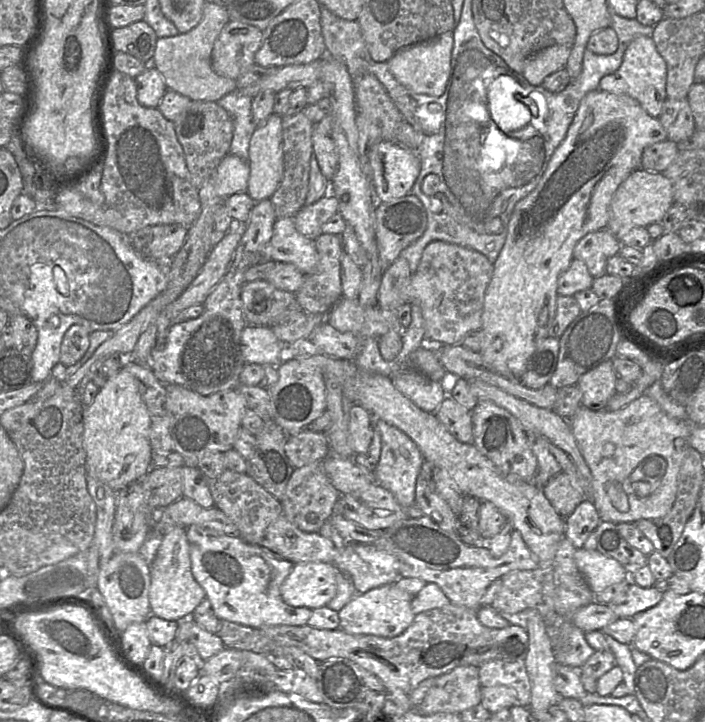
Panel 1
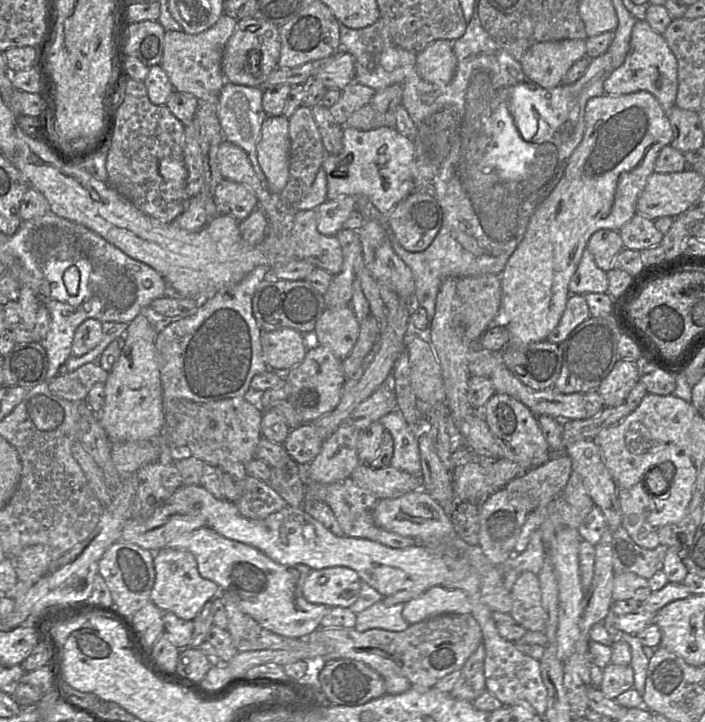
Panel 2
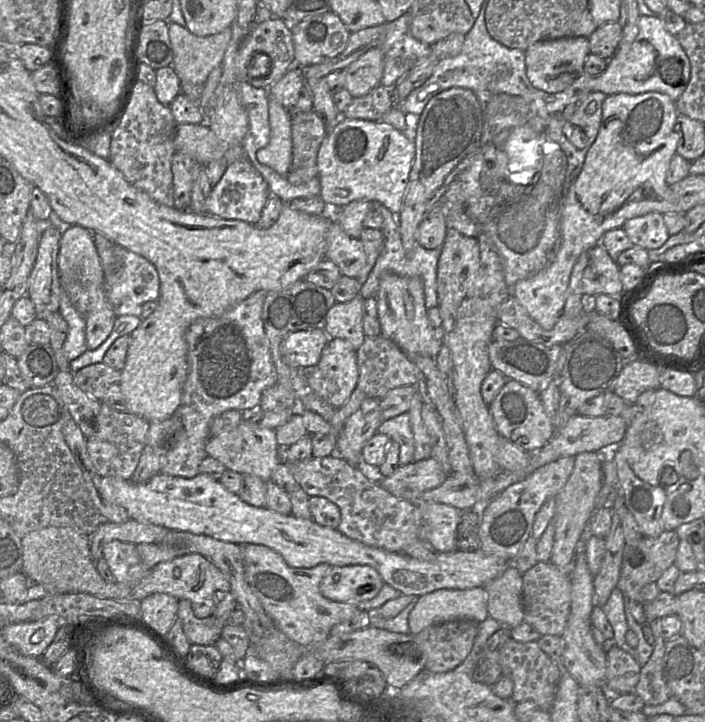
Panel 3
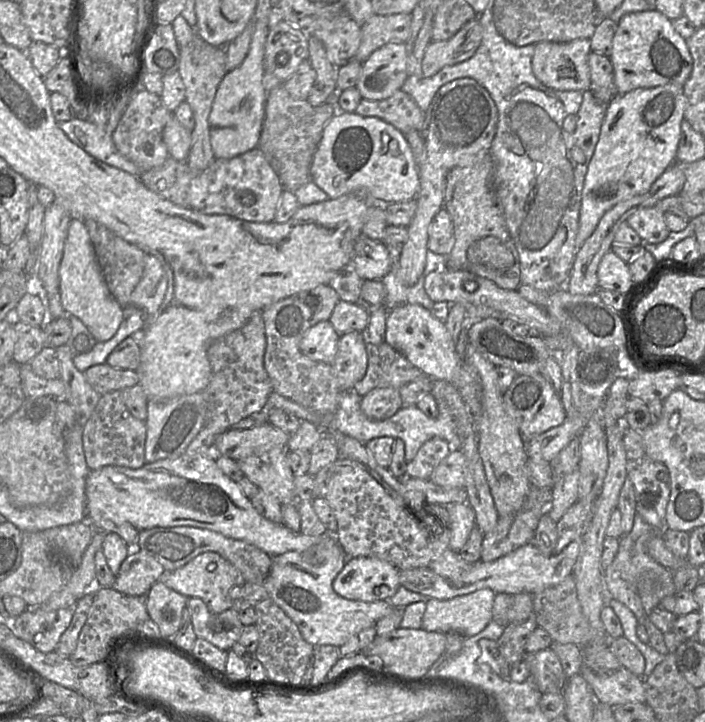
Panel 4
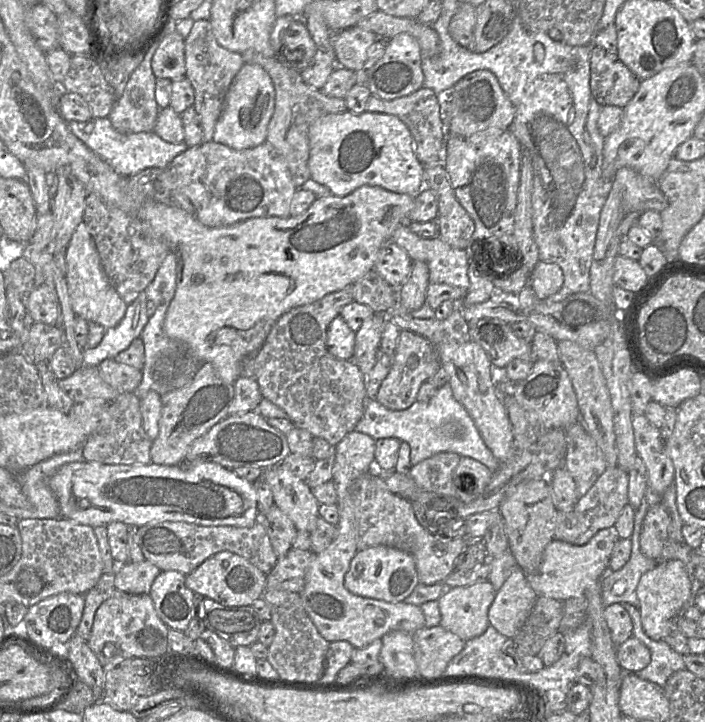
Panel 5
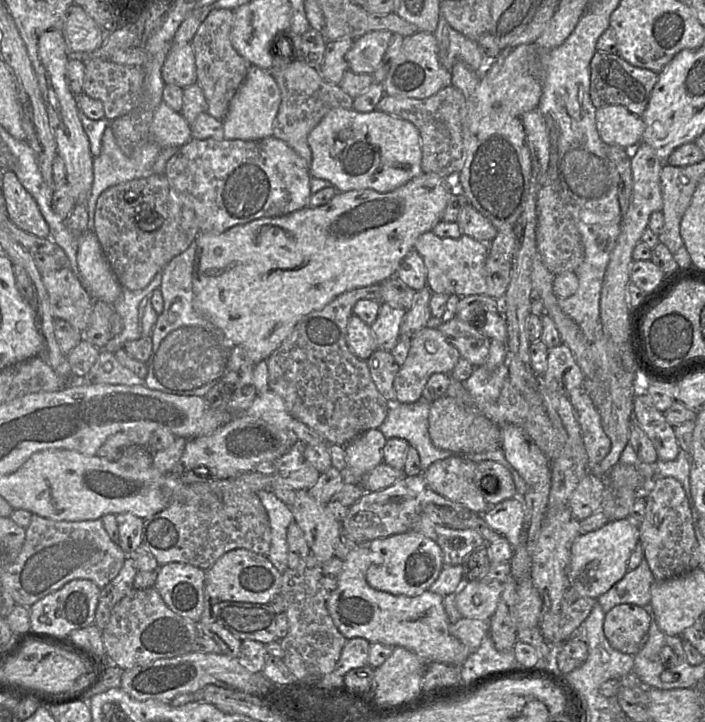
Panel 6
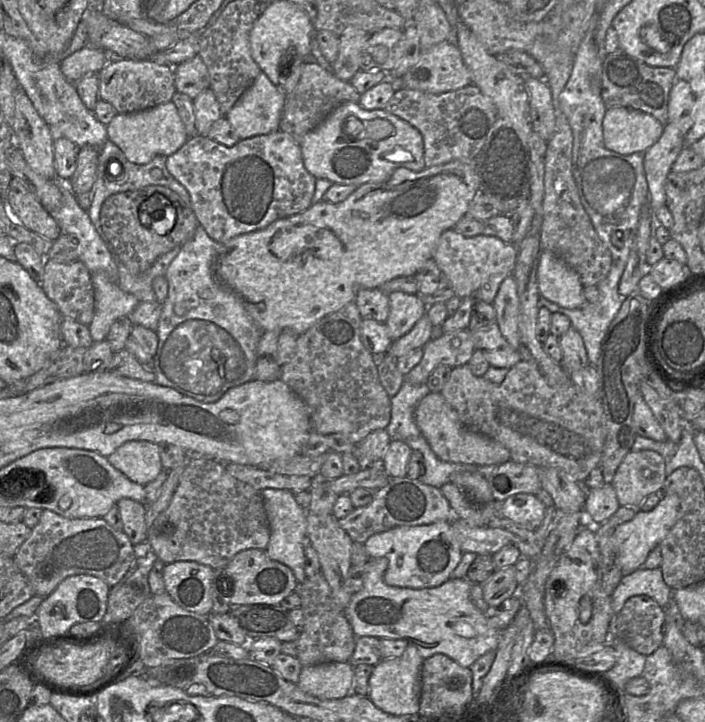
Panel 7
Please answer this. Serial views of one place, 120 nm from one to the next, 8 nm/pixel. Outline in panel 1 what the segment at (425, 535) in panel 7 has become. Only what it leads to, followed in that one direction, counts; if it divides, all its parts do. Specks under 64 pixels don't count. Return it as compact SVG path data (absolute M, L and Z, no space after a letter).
M296 563L281 585L281 597L292 607L306 607L314 610L327 606L337 594L337 572L341 572L340 569L330 563Z

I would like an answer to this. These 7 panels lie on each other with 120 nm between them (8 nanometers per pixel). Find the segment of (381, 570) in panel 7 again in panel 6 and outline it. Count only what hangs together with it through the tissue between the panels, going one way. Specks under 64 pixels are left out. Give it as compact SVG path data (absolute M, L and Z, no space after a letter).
M358 545L343 560L342 571L337 578L336 589L328 595L326 606L339 632L348 640L363 638L370 643L380 643L390 647L404 647L414 652L426 662L440 662L461 666L470 656L469 648L453 637L449 632L450 622L443 605L443 596L425 591L414 597L392 595L371 588L366 581L366 572L373 565L380 565L382 558L368 549L366 545Z

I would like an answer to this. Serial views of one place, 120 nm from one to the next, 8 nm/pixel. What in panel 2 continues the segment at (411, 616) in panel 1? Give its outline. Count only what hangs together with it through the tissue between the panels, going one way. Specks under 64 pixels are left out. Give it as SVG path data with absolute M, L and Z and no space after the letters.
M382 601L376 602L369 608L356 614L355 630L359 632L371 629L383 629L401 632L409 627L409 623L402 617L405 603L386 606Z

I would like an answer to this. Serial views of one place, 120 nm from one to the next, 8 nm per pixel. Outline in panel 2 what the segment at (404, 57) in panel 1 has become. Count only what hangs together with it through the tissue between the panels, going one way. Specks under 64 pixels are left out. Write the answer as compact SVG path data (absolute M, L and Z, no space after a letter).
M436 40L417 53L415 68L422 79L440 86L452 80L457 66L452 42Z

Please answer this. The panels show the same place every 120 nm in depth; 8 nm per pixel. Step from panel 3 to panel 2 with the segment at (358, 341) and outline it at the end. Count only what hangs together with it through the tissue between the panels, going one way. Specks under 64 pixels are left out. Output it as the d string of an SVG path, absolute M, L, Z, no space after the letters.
M349 305L326 309L315 325L317 342L325 345L340 359L353 349L359 337L360 322Z

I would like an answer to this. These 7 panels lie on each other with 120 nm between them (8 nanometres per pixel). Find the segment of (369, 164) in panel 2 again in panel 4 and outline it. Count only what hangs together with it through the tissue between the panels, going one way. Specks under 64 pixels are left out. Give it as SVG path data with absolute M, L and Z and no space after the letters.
M339 111L326 124L310 166L311 180L329 199L364 190L374 202L415 199L420 188L418 165L404 134L384 120Z

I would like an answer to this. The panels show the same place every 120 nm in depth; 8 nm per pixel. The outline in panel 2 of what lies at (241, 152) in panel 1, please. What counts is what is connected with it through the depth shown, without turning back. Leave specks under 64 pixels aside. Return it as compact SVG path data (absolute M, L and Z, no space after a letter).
M225 82L218 94L218 118L225 139L242 148L263 185L267 185L266 177L258 163L256 146L261 137L261 128L267 115L262 106L264 89L261 87L244 86Z

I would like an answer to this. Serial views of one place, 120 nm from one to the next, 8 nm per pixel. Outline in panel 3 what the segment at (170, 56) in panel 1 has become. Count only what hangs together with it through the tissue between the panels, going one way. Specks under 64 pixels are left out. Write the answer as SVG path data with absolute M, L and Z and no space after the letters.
M170 22L168 30L173 50L171 67L180 81L204 85L224 57L232 36L231 28L209 36L196 36L186 27Z

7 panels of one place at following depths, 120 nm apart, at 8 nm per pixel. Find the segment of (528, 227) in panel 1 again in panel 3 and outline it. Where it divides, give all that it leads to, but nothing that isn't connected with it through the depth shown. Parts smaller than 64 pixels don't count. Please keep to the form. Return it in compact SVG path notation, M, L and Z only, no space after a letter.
M659 92L618 93L607 96L602 103L599 132L586 154L582 170L570 187L562 208L557 254L548 267L530 278L518 281L510 288L529 316L544 330L551 330L562 315L570 275L578 257L596 246L605 232L622 228L626 220L650 212L681 213L677 197L665 181L666 171L677 149L678 135L674 130L677 115L675 101Z

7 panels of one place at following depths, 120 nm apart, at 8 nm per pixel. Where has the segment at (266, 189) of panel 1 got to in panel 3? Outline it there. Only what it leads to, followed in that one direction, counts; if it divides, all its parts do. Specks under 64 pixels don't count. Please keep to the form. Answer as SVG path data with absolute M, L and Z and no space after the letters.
M268 97L269 143L256 153L260 163L269 166L282 176L287 176L292 161L291 115L274 98Z

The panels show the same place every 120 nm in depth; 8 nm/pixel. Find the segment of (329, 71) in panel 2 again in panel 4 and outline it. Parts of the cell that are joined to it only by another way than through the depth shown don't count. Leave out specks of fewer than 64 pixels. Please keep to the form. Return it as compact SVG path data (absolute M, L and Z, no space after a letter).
M389 42L362 61L355 88L362 99L382 100L401 90L408 77L405 42Z

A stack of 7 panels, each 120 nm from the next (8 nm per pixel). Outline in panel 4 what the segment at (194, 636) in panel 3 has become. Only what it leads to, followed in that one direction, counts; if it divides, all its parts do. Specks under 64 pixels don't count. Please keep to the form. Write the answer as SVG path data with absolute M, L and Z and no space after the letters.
M188 597L187 607L197 638L227 652L238 642L243 624L237 610L230 608L221 613L213 613L197 597Z

